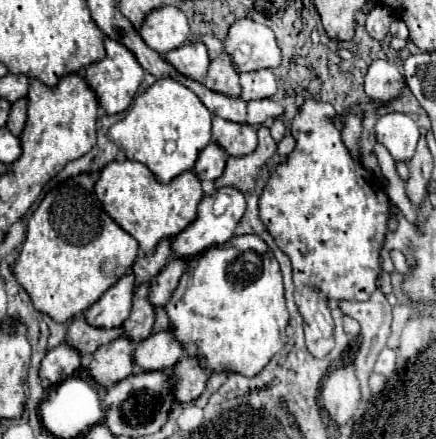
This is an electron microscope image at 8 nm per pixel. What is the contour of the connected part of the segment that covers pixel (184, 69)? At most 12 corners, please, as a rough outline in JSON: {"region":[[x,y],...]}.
{"region":[[202,43],[164,53],[184,77],[202,83],[210,65]]}

